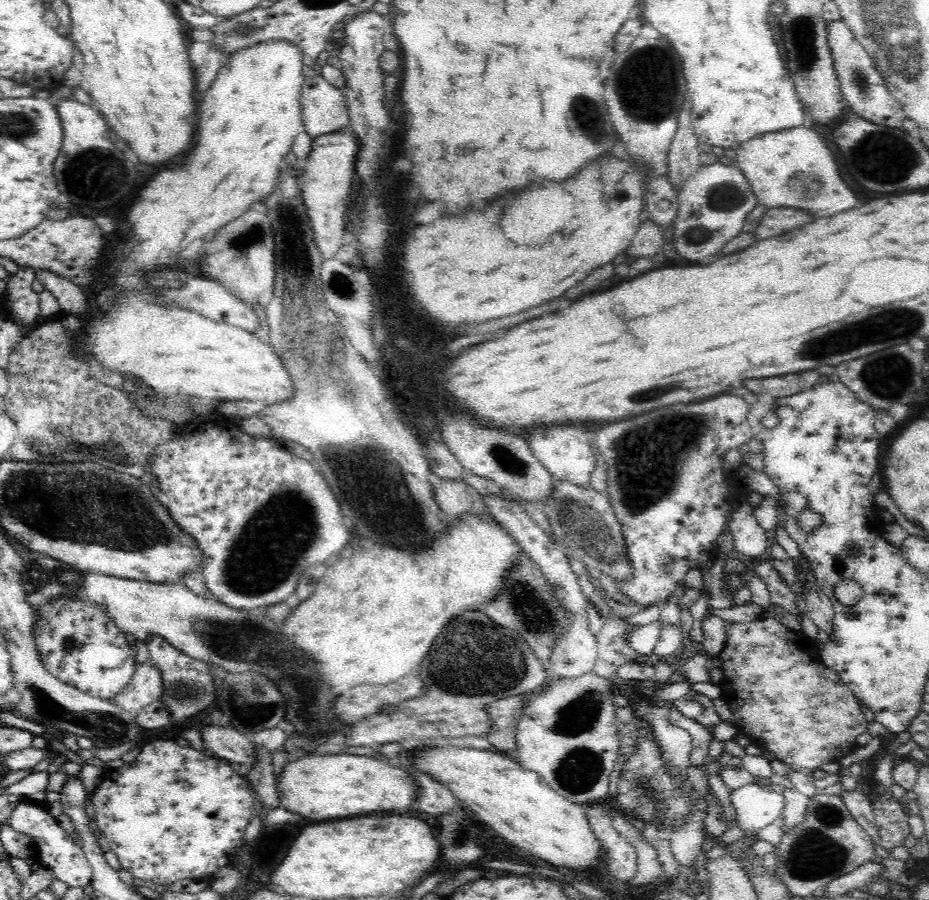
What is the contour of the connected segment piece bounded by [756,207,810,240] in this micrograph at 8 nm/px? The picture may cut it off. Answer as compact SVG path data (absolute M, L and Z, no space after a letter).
M776 207L768 209L764 212L762 220L760 220L760 228L756 230L756 236L766 240L770 236L778 236L782 232L782 228L796 228L802 226L806 222L810 222L810 216L806 216L804 212L794 212L792 207Z

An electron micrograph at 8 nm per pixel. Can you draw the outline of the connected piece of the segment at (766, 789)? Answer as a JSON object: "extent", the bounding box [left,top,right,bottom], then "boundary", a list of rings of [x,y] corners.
{"extent":[731,782,784,832],"boundary":[[[767,782],[745,784],[731,792],[731,802],[736,809],[734,820],[746,832],[762,830],[783,817],[784,795],[780,789]]]}

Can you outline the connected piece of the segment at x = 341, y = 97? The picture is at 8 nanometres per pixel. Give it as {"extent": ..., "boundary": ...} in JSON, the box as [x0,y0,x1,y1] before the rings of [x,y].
{"extent":[300,74,350,139],"boundary":[[[321,74],[304,79],[300,96],[305,132],[312,139],[350,128],[344,91],[332,86]]]}

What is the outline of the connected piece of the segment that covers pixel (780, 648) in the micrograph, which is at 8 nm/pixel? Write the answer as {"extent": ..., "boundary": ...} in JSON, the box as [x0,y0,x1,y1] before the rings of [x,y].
{"extent":[714,614,871,772],"boundary":[[[763,614],[761,618],[756,618],[756,620],[750,622],[742,622],[742,624],[728,622],[726,624],[726,646],[724,646],[724,650],[714,658],[714,663],[718,664],[723,670],[723,679],[719,682],[719,686],[722,690],[720,698],[728,704],[732,711],[735,720],[734,724],[737,725],[742,733],[750,737],[753,743],[753,749],[774,752],[777,766],[781,769],[793,768],[794,770],[815,770],[815,772],[817,772],[817,768],[820,768],[822,764],[826,762],[837,762],[840,758],[844,758],[844,756],[858,748],[856,738],[863,732],[867,732],[871,717],[859,703],[860,700],[856,700],[856,695],[850,692],[850,689],[840,682],[840,678],[836,676],[836,672],[830,672],[830,670],[822,664],[820,654],[818,654],[814,642],[810,642],[810,638],[804,636],[803,632],[800,632],[800,634],[798,634],[798,632],[792,632],[791,625],[786,624],[786,626],[784,626],[784,624],[785,623],[782,622],[779,616],[772,618],[764,617]]]}

